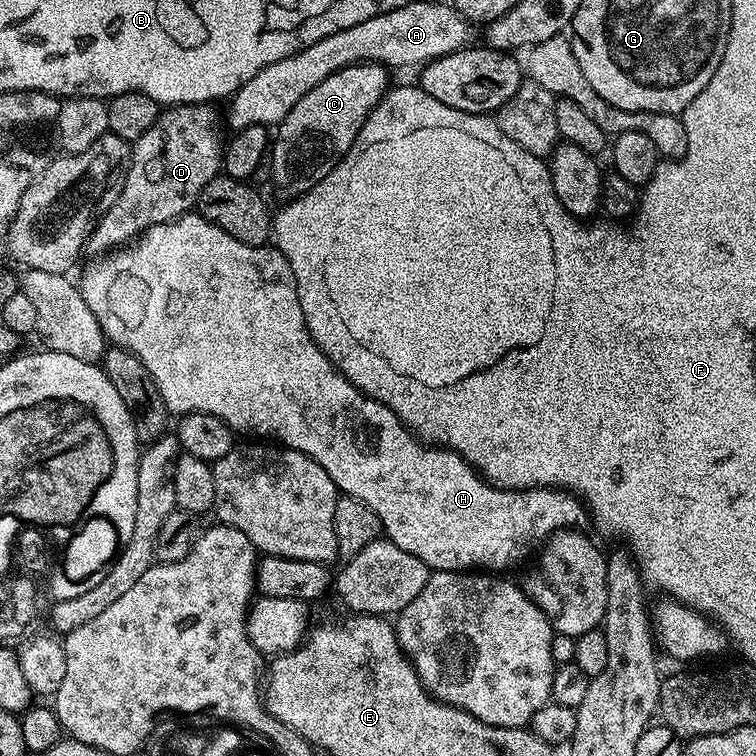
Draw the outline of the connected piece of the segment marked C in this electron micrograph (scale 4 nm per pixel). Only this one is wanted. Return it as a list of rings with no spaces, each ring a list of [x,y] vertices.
[[[351,64],[330,74],[326,82],[318,82],[318,86],[310,90],[310,94],[306,94],[295,104],[294,110],[290,110],[290,114],[286,114],[286,118],[280,121],[270,144],[272,180],[278,191],[285,192],[285,197],[295,198],[309,192],[315,184],[322,182],[322,178],[326,178],[326,174],[330,174],[332,167],[348,153],[350,146],[358,138],[358,130],[362,130],[366,118],[379,106],[380,100],[388,91],[388,75],[389,69],[382,64]]]

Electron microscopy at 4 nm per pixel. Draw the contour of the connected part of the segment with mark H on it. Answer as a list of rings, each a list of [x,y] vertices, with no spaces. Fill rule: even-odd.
[[[189,214],[187,216],[179,216],[177,220],[171,220],[165,224],[150,226],[141,234],[141,236],[137,236],[136,239],[131,241],[127,246],[121,246],[93,260],[96,261],[94,261],[93,264],[85,270],[84,277],[82,277],[81,280],[78,280],[78,287],[81,295],[85,298],[86,306],[97,316],[97,320],[101,324],[101,328],[107,339],[119,348],[130,350],[137,356],[137,358],[139,358],[142,362],[142,366],[146,366],[146,370],[150,370],[150,374],[154,378],[154,382],[158,386],[158,390],[166,402],[169,413],[183,414],[185,412],[209,412],[210,414],[214,414],[218,418],[225,420],[226,423],[229,424],[229,426],[231,426],[231,428],[233,428],[237,433],[253,432],[253,434],[256,435],[253,437],[256,438],[275,438],[281,445],[283,445],[283,447],[293,448],[302,454],[306,454],[310,458],[314,458],[314,462],[318,462],[318,466],[322,466],[322,470],[326,470],[326,474],[330,474],[330,478],[334,482],[334,486],[337,490],[343,493],[343,495],[358,498],[358,502],[366,502],[366,506],[370,506],[370,510],[374,510],[374,514],[378,514],[378,518],[382,525],[383,535],[387,537],[387,539],[392,540],[394,542],[394,546],[402,546],[402,550],[406,550],[406,554],[414,554],[418,558],[422,558],[422,562],[430,570],[435,570],[437,572],[466,572],[479,568],[484,570],[504,570],[500,568],[508,568],[511,564],[518,563],[520,556],[526,555],[532,547],[535,549],[537,546],[543,545],[544,541],[547,540],[548,537],[553,536],[553,534],[560,531],[561,528],[579,529],[581,527],[580,523],[582,523],[583,520],[585,523],[586,508],[580,497],[574,496],[570,492],[565,492],[562,488],[497,488],[496,485],[491,484],[490,481],[484,479],[484,477],[481,476],[475,468],[470,467],[457,452],[452,452],[448,448],[442,448],[439,446],[429,446],[427,443],[421,442],[414,435],[412,429],[408,428],[401,422],[398,418],[398,414],[394,414],[394,410],[390,410],[385,404],[378,402],[374,398],[365,396],[363,392],[359,392],[359,390],[342,375],[340,370],[332,365],[328,355],[325,354],[324,351],[321,350],[321,348],[314,342],[314,338],[306,326],[306,318],[302,314],[302,302],[298,298],[298,286],[294,282],[294,270],[290,270],[290,262],[288,261],[288,258],[284,257],[276,246],[257,246],[254,244],[247,244],[246,242],[238,242],[238,238],[234,238],[230,234],[226,234],[217,226],[217,224],[210,222],[204,216],[199,214]]]

